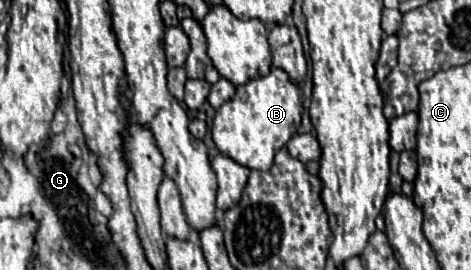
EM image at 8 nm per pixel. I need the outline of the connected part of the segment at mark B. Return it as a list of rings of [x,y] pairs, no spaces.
[[[271,67],[269,75],[239,85],[235,97],[231,97],[223,107],[217,109],[211,136],[223,155],[249,169],[267,171],[273,163],[275,153],[297,133],[301,125],[301,113],[303,105],[297,83],[293,83],[283,69]]]

